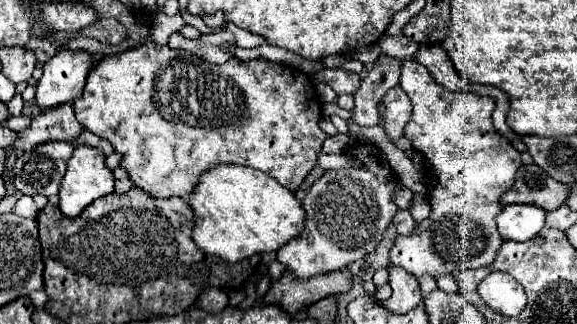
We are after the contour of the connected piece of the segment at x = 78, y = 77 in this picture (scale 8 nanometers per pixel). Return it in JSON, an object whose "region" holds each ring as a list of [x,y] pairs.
{"region":[[[59,50],[43,64],[43,76],[37,84],[35,96],[39,108],[47,110],[79,98],[87,80],[85,76],[93,64],[95,62],[91,62],[87,50]]]}

